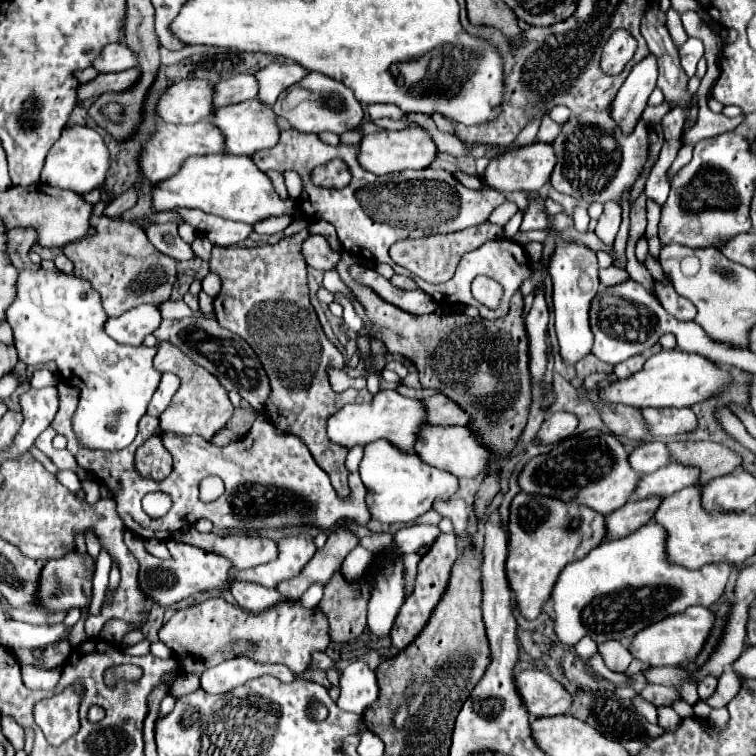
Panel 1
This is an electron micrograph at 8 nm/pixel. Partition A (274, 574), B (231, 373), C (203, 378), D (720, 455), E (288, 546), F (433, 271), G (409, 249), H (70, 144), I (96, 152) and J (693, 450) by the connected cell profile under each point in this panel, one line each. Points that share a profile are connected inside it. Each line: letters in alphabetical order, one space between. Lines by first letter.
A E
B
C
D J
F G
H I

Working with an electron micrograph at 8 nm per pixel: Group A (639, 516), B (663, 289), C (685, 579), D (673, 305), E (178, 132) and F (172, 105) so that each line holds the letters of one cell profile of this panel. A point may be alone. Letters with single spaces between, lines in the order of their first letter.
A
B D
C
E
F

